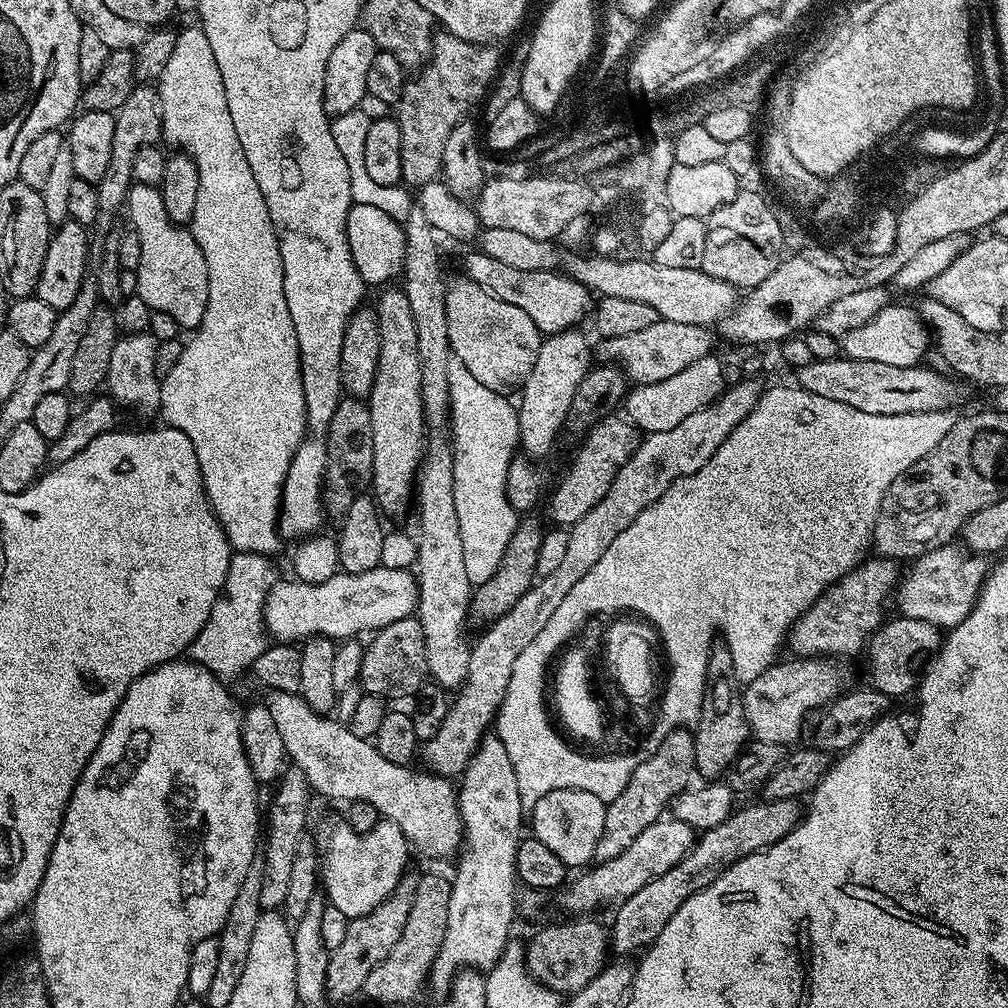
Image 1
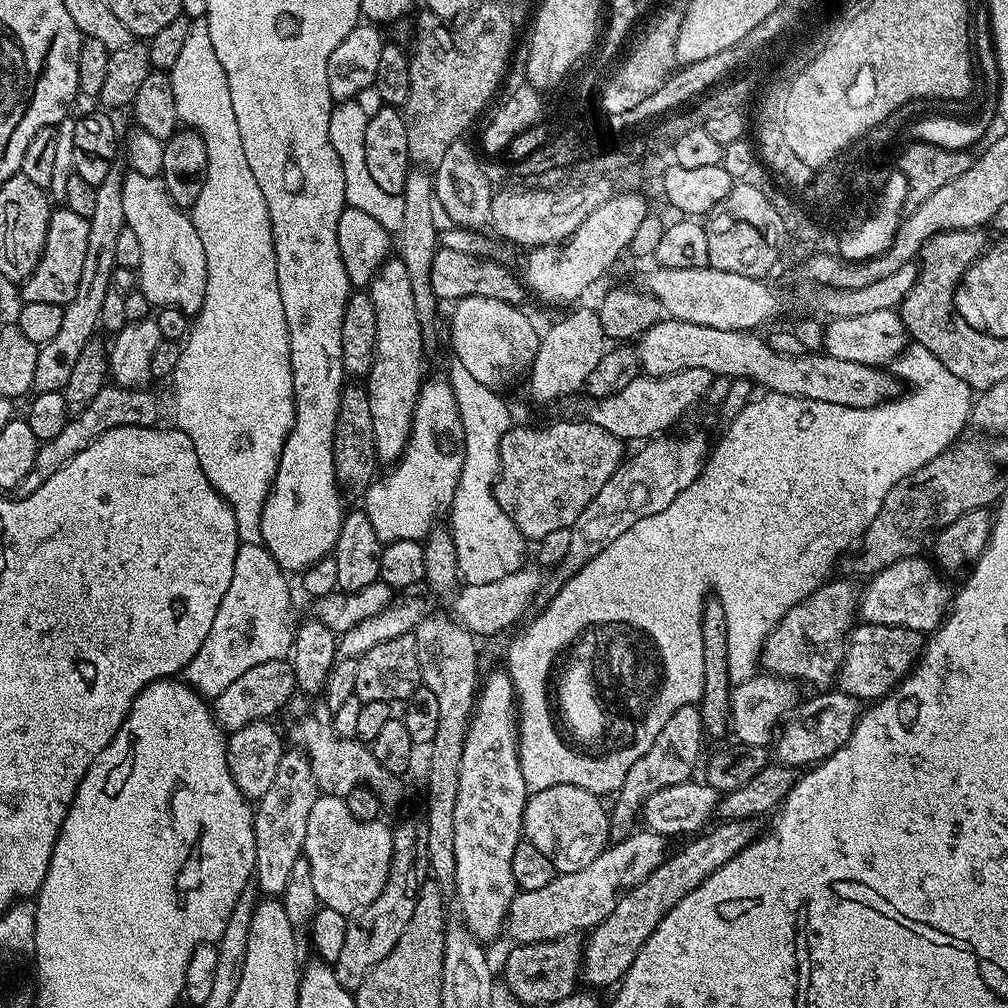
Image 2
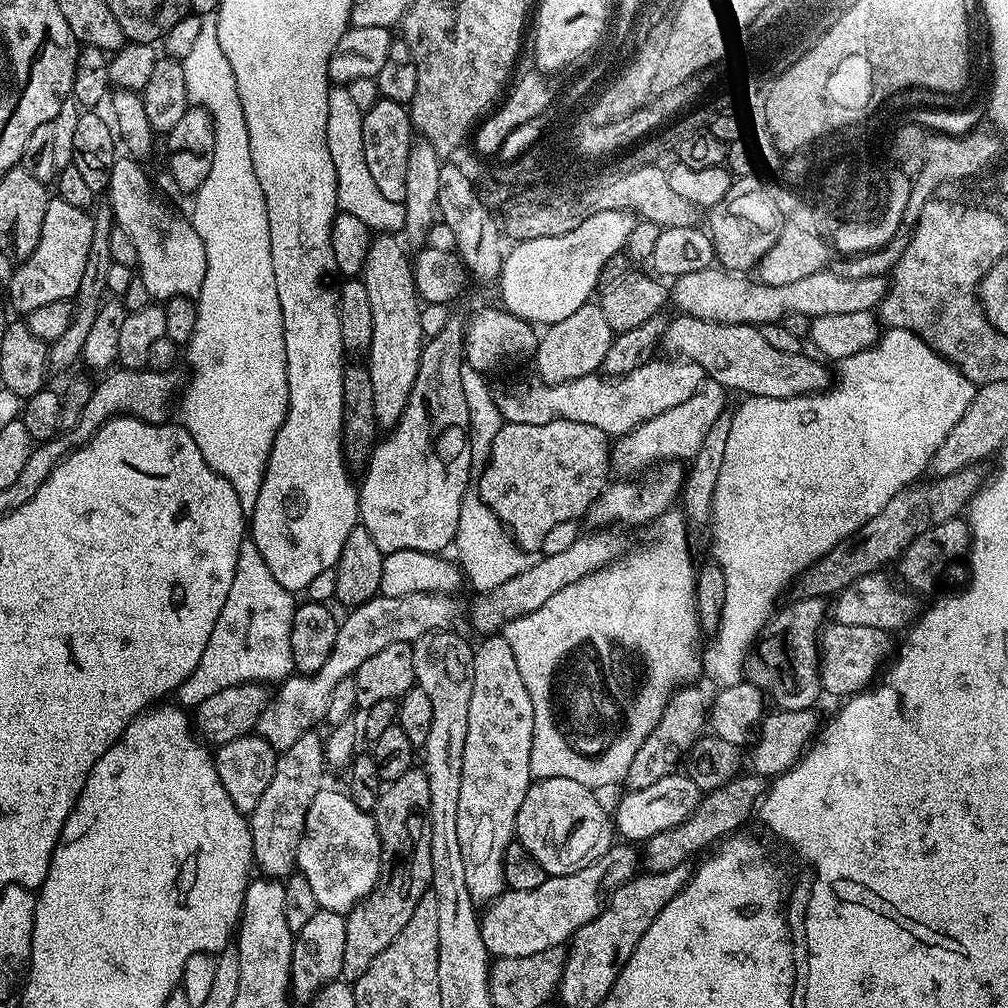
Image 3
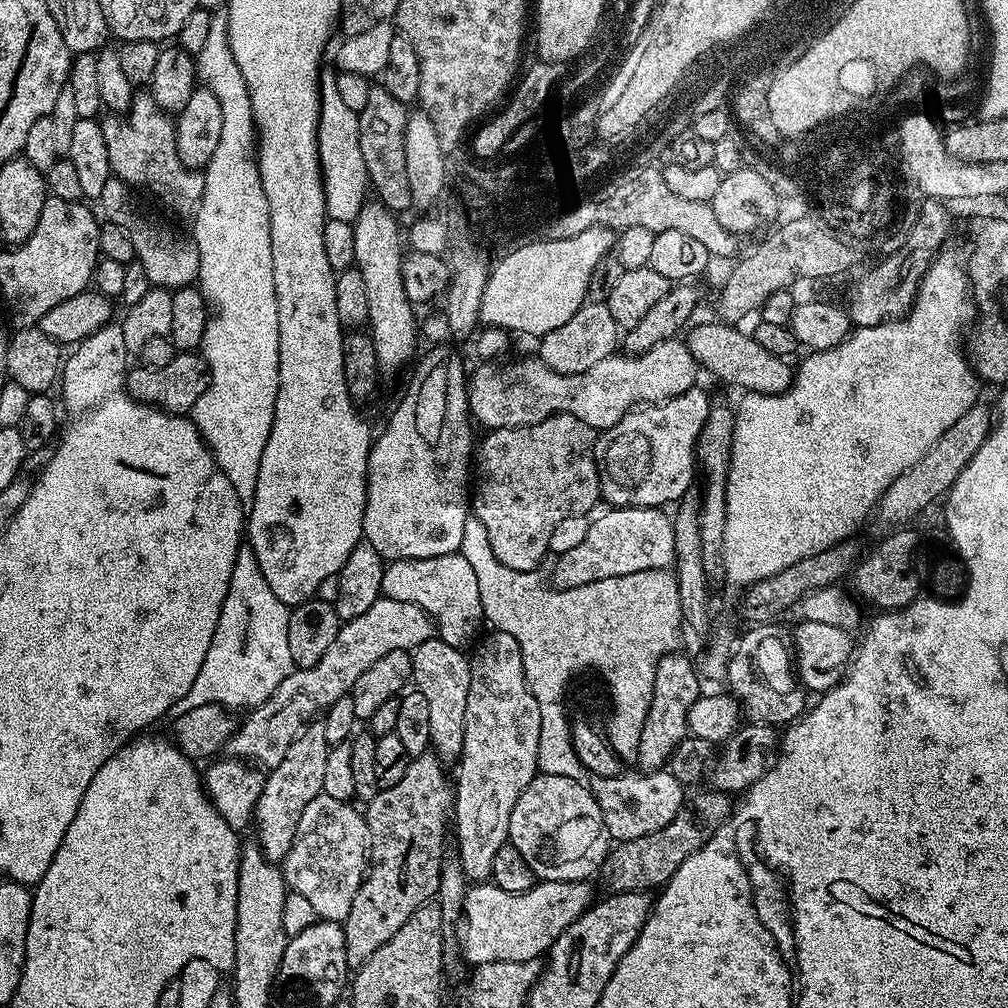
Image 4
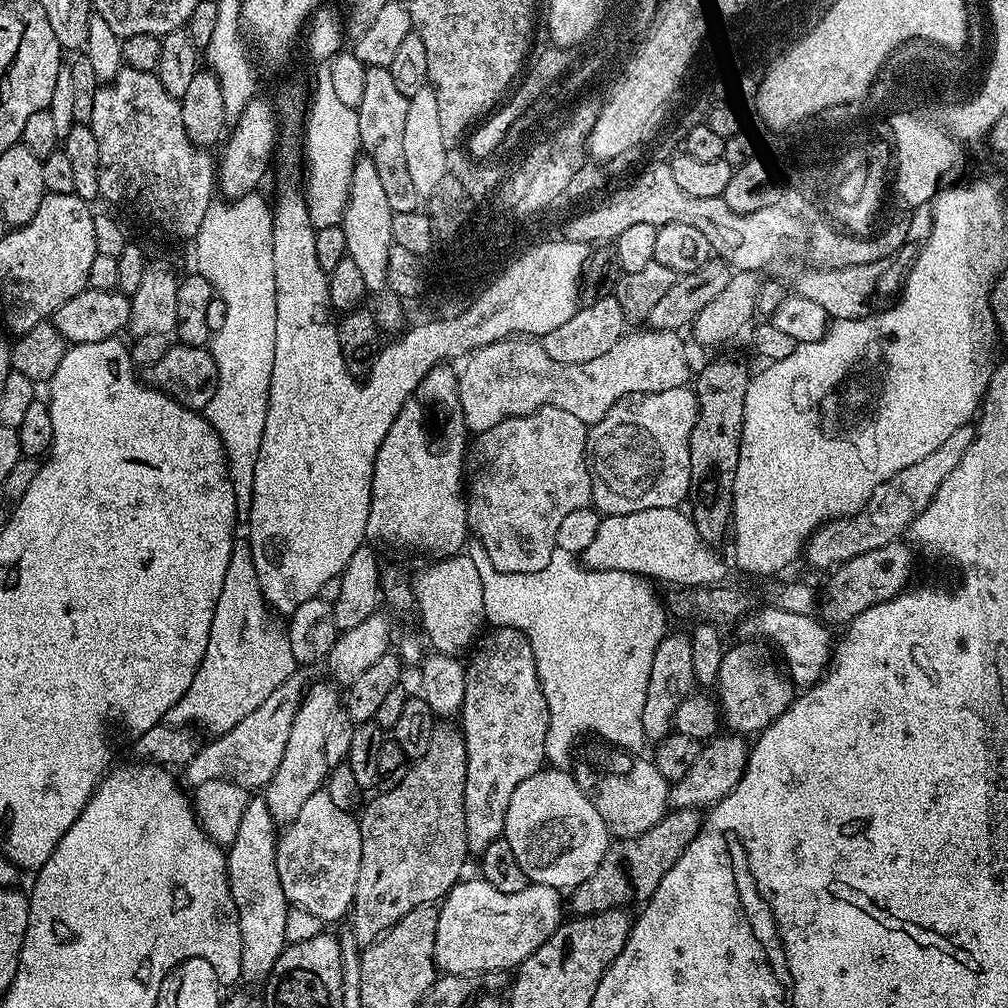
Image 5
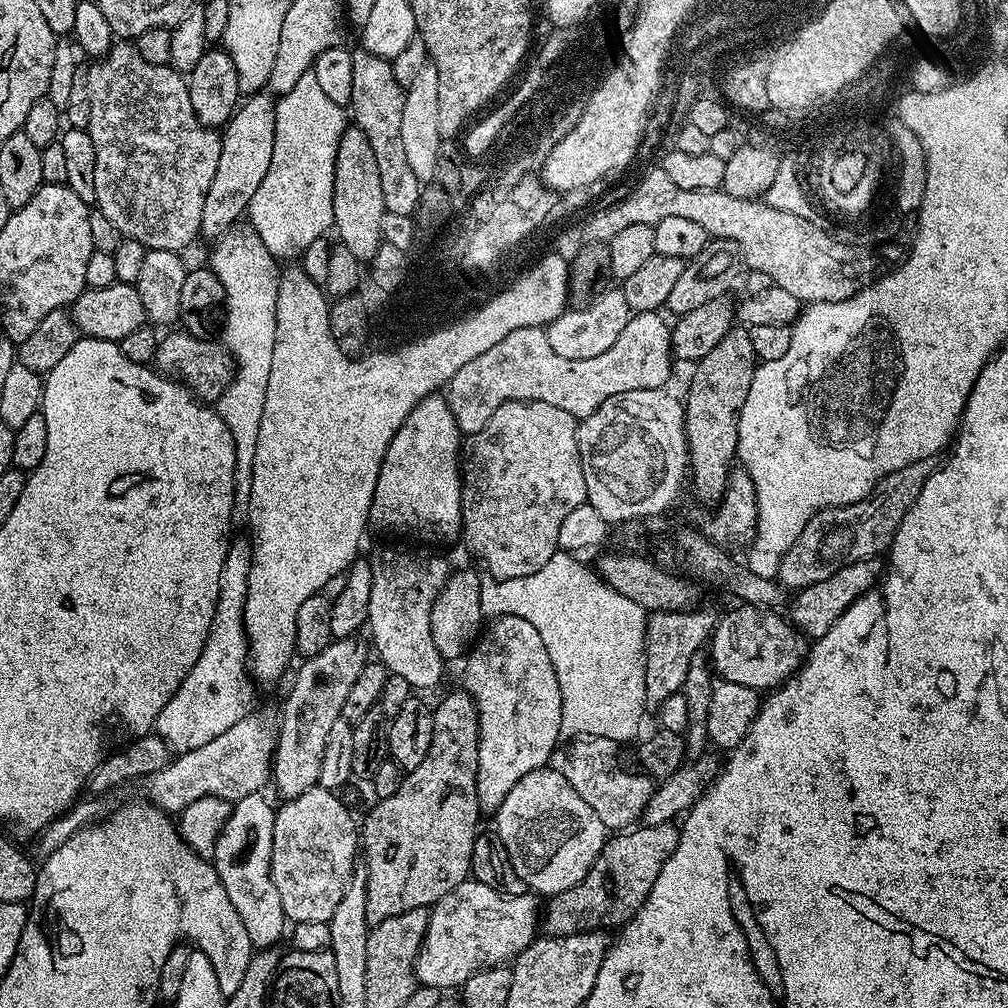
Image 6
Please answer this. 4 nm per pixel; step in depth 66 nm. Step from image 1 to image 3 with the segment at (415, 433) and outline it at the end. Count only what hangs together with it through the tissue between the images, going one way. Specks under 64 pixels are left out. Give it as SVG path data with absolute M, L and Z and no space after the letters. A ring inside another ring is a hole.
M392 234L373 235L362 271L362 279L370 297L370 310L374 310L374 334L366 353L366 363L370 370L370 383L374 386L374 418L384 430L395 428L402 418L402 410L406 410L406 402L418 374L420 350L426 339L424 320L420 317L422 304L416 295L416 283L412 277L412 260L404 253L405 245L400 245L396 239Z

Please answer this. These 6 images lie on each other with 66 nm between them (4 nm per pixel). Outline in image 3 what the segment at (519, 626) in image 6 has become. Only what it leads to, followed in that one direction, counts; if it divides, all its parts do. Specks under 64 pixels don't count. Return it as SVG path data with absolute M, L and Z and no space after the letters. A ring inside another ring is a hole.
M488 634L479 645L475 645L472 653L472 693L470 694L470 718L466 718L466 751L462 753L462 787L458 794L458 846L462 846L462 863L466 869L466 890L470 890L473 901L491 902L497 896L503 895L504 871L502 858L506 854L506 846L514 843L516 834L516 819L522 806L522 798L526 798L526 790L534 782L530 770L530 746L534 746L534 702L530 698L530 690L526 690L526 682L522 682L522 674L518 674L518 652L504 634Z

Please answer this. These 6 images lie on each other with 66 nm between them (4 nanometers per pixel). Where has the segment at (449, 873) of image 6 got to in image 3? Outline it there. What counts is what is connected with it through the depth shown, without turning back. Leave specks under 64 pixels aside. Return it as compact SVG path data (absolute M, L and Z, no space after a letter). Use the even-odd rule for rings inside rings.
M413 766L402 778L391 781L381 791L376 803L375 818L380 835L380 873L376 879L376 885L366 899L352 907L346 916L346 951L342 953L341 977L345 981L355 982L362 974L366 974L366 966L398 938L402 926L414 914L414 906L422 902L424 896L429 895L432 882L432 871L430 870L430 782L426 774L416 766Z

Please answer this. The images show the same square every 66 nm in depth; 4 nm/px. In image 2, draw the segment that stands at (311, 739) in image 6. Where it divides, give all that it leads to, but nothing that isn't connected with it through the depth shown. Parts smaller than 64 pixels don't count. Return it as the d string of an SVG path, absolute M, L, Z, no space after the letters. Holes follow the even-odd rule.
M299 750L291 751L283 753L270 790L266 790L266 794L262 794L262 798L254 808L254 842L256 843L254 883L257 889L268 898L283 897L286 882L290 882L290 873L294 870L294 862L302 859L306 842L306 818L310 818L310 809L313 808L318 795L318 789L314 782L314 770L310 770L307 754Z

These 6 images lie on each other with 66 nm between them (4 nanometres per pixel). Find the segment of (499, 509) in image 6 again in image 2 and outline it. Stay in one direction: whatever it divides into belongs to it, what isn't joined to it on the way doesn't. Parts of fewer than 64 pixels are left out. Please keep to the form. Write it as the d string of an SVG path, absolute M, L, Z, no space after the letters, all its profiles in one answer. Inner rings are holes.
M587 418L560 420L557 424L546 425L544 429L513 426L502 438L500 472L494 485L496 501L513 520L525 541L539 542L546 538L546 534L550 534L550 530L571 528L582 510L589 506L602 486L610 481L610 476L619 470L626 456L624 448L625 441Z

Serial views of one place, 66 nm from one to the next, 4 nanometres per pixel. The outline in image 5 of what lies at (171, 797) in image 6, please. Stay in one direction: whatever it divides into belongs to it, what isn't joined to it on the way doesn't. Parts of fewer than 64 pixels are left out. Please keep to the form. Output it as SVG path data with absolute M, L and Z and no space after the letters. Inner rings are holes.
M297 674L286 678L286 682L282 682L282 686L278 686L278 690L274 690L274 694L270 694L254 714L246 714L246 718L228 732L219 733L209 744L207 741L186 766L189 785L198 785L203 780L232 780L246 789L260 790L270 783L282 762L294 714L305 696L306 681L302 676Z

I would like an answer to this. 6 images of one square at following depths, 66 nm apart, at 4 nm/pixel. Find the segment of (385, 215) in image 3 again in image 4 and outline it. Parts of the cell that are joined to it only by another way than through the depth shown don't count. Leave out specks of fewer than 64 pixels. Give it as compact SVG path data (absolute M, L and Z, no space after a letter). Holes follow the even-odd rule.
M328 70L320 73L320 171L324 173L324 207L327 215L352 224L366 207L364 195L369 195L370 185L366 174L366 162L362 162L362 150L358 146L358 122L360 117L338 94L337 73Z

